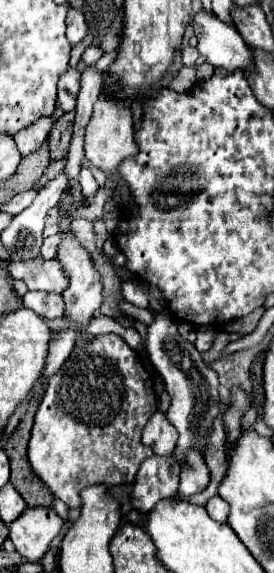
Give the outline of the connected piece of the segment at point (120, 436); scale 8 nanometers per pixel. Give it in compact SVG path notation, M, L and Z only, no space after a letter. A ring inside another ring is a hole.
M118 334L96 336L90 346L76 346L62 370L50 378L44 400L40 402L34 416L34 428L28 444L28 462L56 498L60 498L68 508L78 508L82 504L80 490L88 488L90 484L112 488L122 482L134 482L140 462L154 456L150 446L140 442L142 428L154 412L156 394L152 376L138 360L136 350L132 350Z

